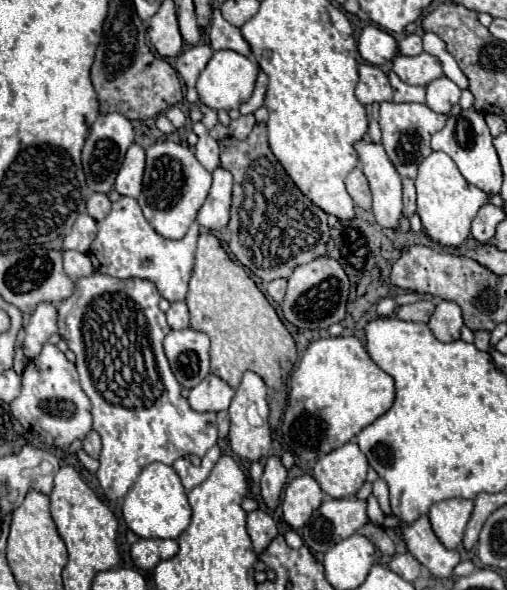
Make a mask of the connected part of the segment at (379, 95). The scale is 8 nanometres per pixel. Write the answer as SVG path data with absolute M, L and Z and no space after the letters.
M360 65L360 81L356 87L356 97L362 105L392 101L392 87L386 73L374 65Z

